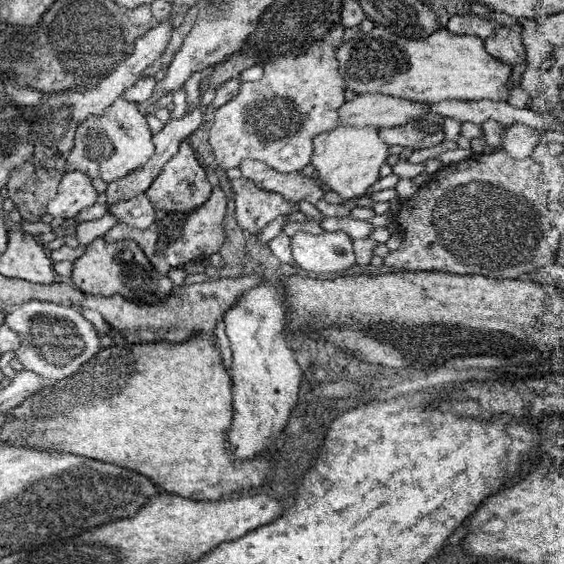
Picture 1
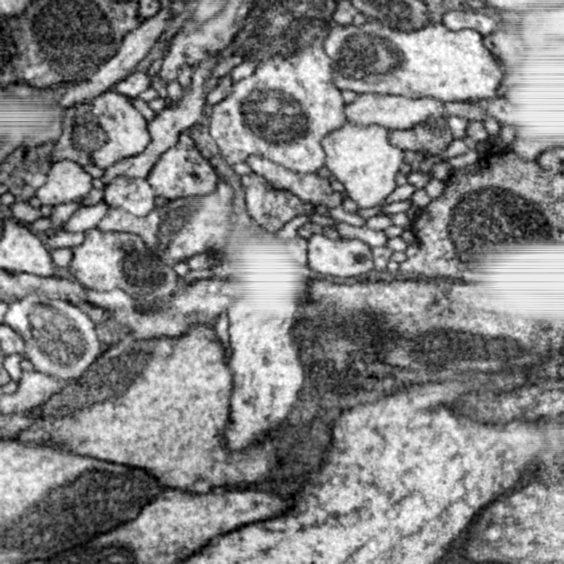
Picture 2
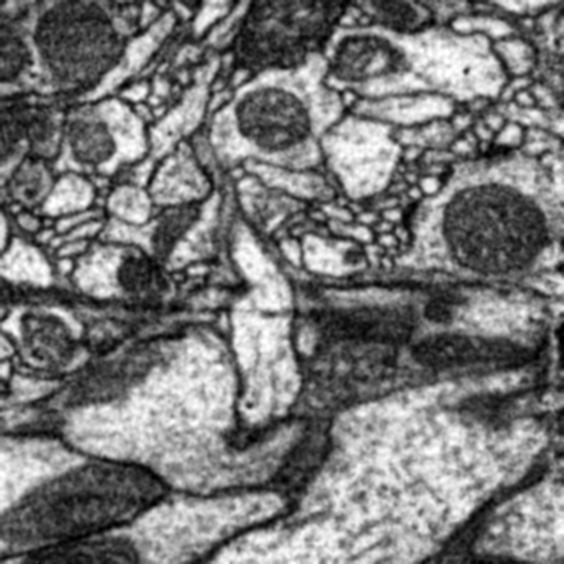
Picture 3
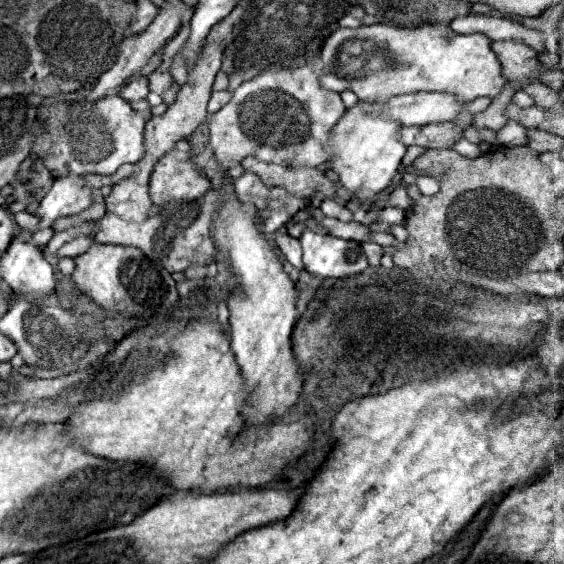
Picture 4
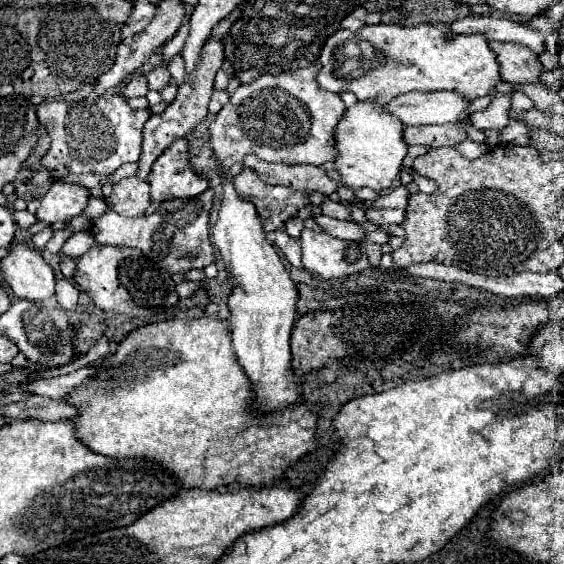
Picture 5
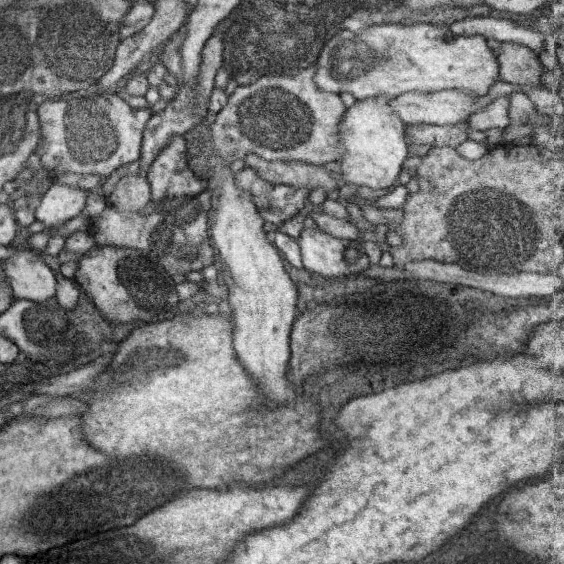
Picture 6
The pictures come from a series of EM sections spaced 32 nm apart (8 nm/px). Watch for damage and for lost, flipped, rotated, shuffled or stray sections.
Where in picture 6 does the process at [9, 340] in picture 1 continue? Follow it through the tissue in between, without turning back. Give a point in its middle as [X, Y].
[7, 352]

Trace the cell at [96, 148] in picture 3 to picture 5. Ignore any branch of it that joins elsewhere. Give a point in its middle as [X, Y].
[99, 135]

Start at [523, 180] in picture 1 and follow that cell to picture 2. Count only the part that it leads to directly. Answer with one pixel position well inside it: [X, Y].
[500, 223]

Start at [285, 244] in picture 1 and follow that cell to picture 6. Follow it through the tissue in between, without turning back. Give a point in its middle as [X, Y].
[288, 248]

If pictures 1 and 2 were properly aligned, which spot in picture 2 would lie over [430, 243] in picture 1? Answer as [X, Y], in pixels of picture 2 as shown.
[445, 252]

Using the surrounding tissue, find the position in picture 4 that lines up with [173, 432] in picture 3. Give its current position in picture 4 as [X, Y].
[173, 432]

